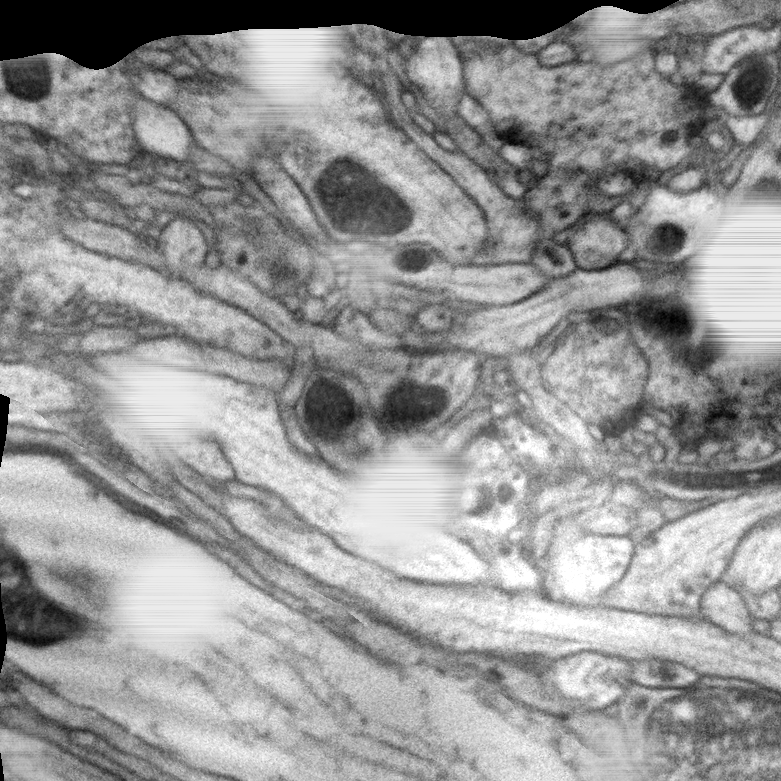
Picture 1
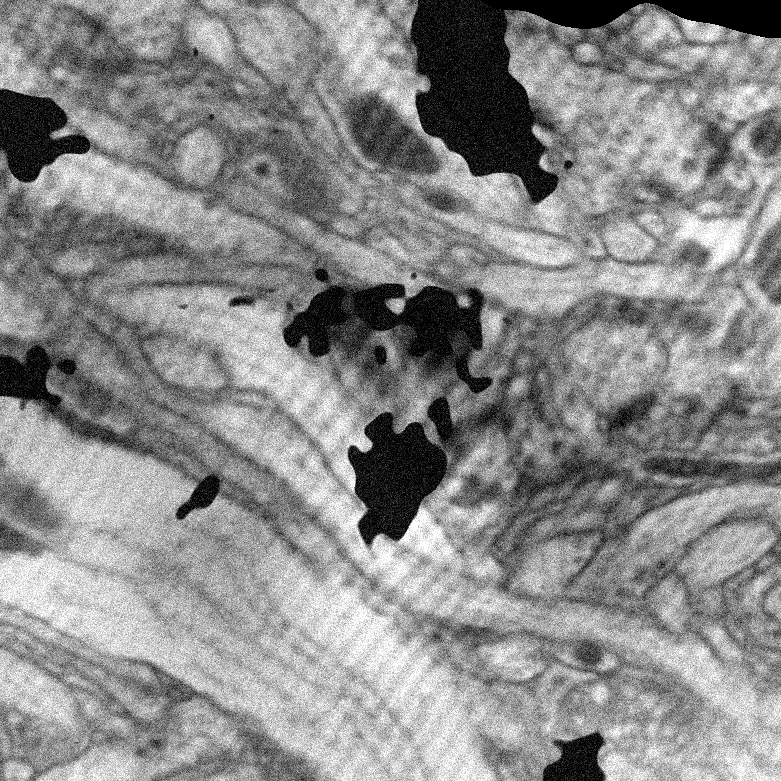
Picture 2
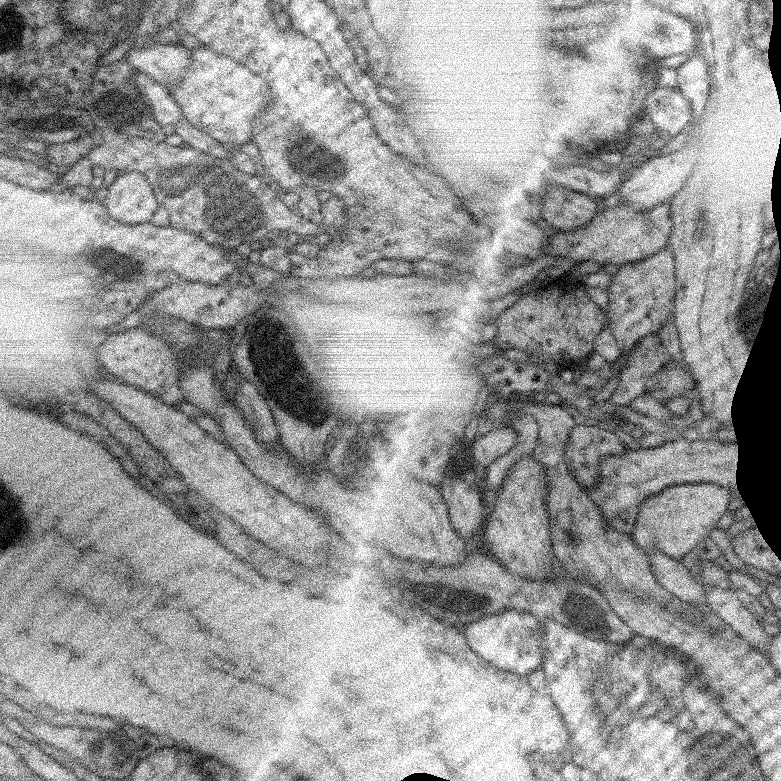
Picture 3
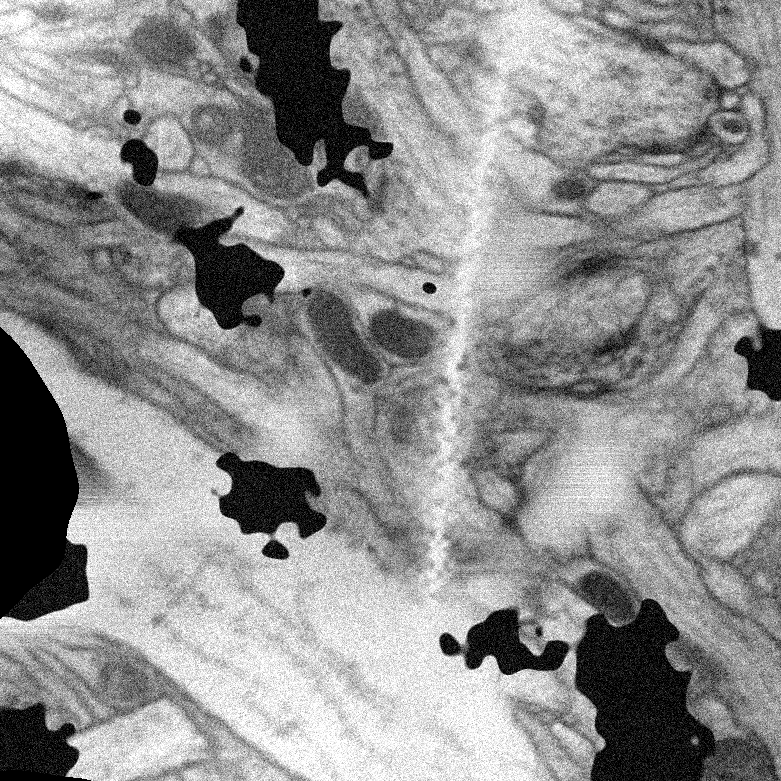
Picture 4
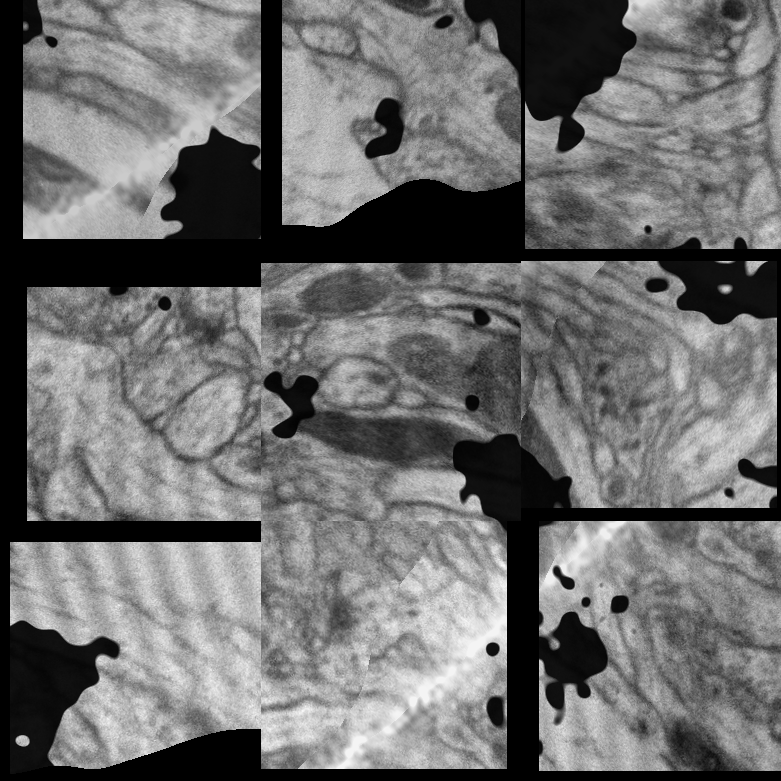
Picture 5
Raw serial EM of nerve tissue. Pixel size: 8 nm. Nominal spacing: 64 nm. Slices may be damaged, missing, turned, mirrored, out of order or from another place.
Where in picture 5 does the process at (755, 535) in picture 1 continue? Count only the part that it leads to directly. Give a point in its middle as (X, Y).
(204, 421)

